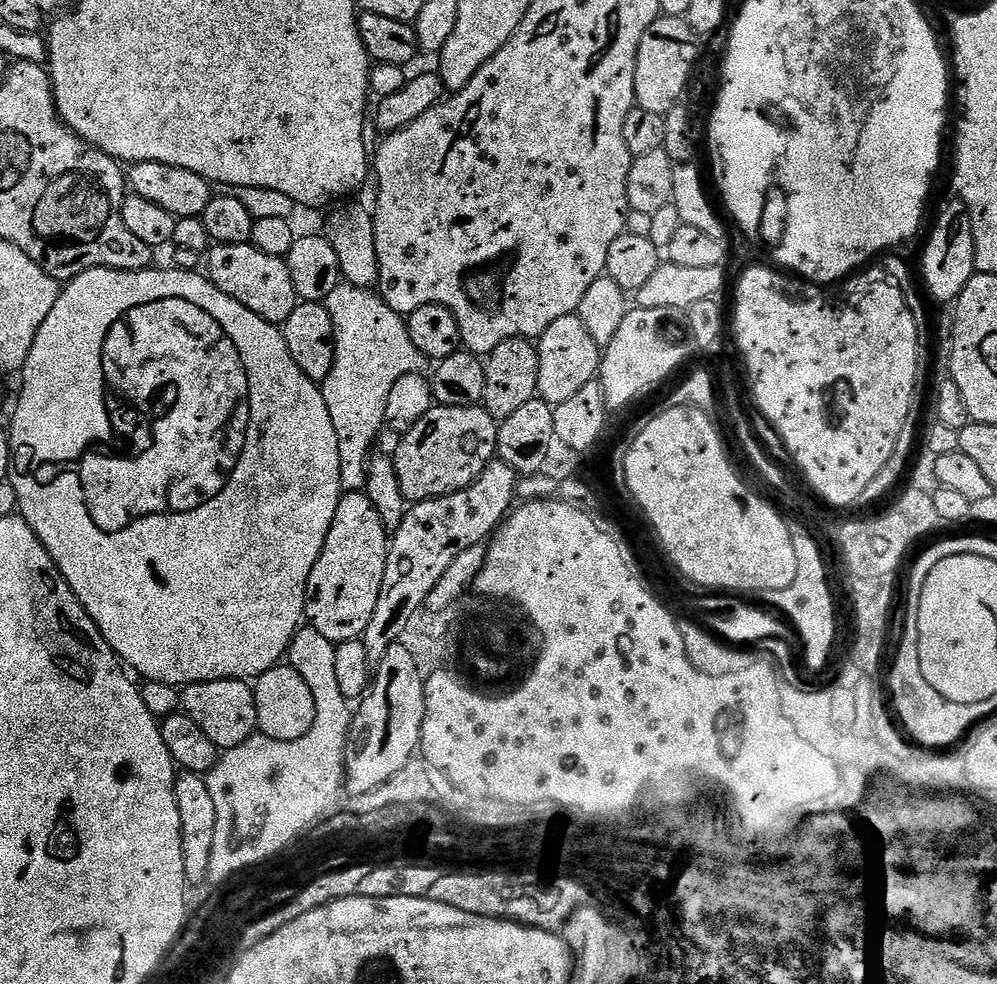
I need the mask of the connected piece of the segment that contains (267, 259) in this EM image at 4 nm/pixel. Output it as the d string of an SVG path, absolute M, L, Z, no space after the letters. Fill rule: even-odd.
M213 243L206 253L206 275L222 294L230 294L234 302L242 302L246 310L258 314L271 324L282 326L294 314L298 297L294 290L294 278L290 278L290 266L283 256L266 254L251 244Z

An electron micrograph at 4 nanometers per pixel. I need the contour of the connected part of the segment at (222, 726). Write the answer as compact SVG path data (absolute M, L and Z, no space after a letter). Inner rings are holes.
M211 680L201 684L189 684L182 692L182 711L184 715L189 716L212 742L216 744L217 749L227 750L246 742L250 737L257 735L258 721L256 719L256 693L251 683L243 680Z

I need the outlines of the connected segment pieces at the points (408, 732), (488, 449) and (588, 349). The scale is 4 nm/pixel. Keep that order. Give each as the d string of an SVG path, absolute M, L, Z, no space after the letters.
M400 643L390 646L390 650L386 650L386 658L382 658L382 662L375 665L372 683L359 701L360 709L358 707L355 709L348 737L346 784L349 789L353 788L361 794L375 792L376 789L381 788L389 780L399 777L407 769L404 767L411 762L412 755L417 755L420 747L422 722L426 714L425 683L425 673L418 670L418 664L413 655Z
M433 406L409 432L399 437L400 445L394 451L395 466L401 492L408 502L433 500L466 490L486 470L496 456L496 429L498 422L482 406Z
M573 314L566 318L558 318L544 333L538 337L540 365L538 366L538 386L536 391L539 399L550 405L566 402L566 398L578 394L586 382L597 379L600 371L601 345L590 338L590 330L582 326L580 317Z

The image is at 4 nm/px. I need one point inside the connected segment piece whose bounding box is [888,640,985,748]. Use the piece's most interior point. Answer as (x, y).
(925, 713)

